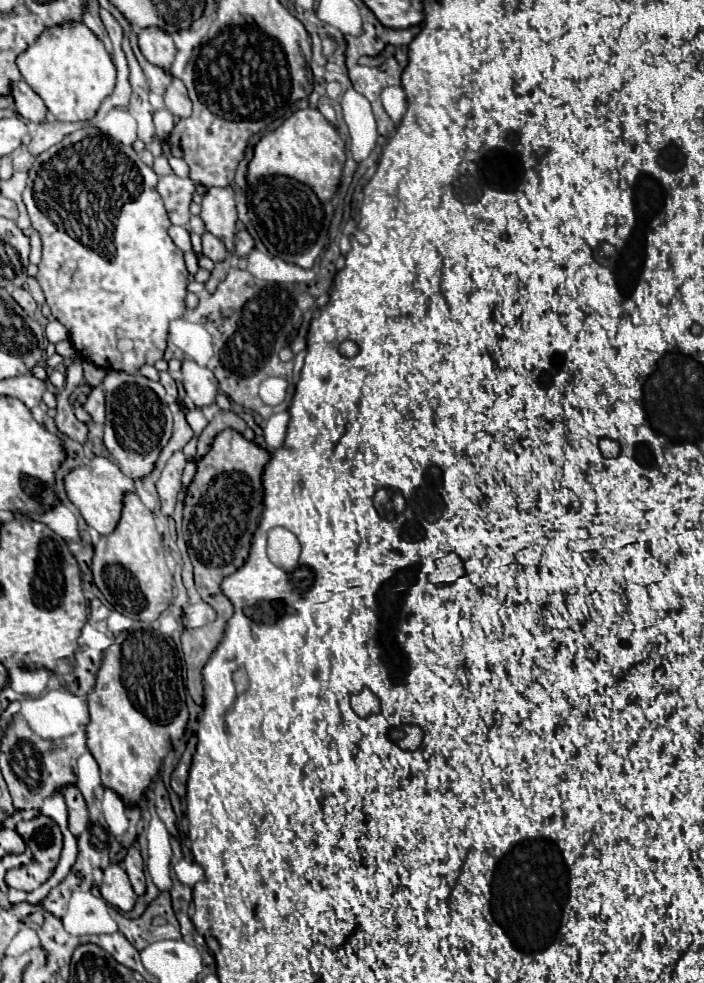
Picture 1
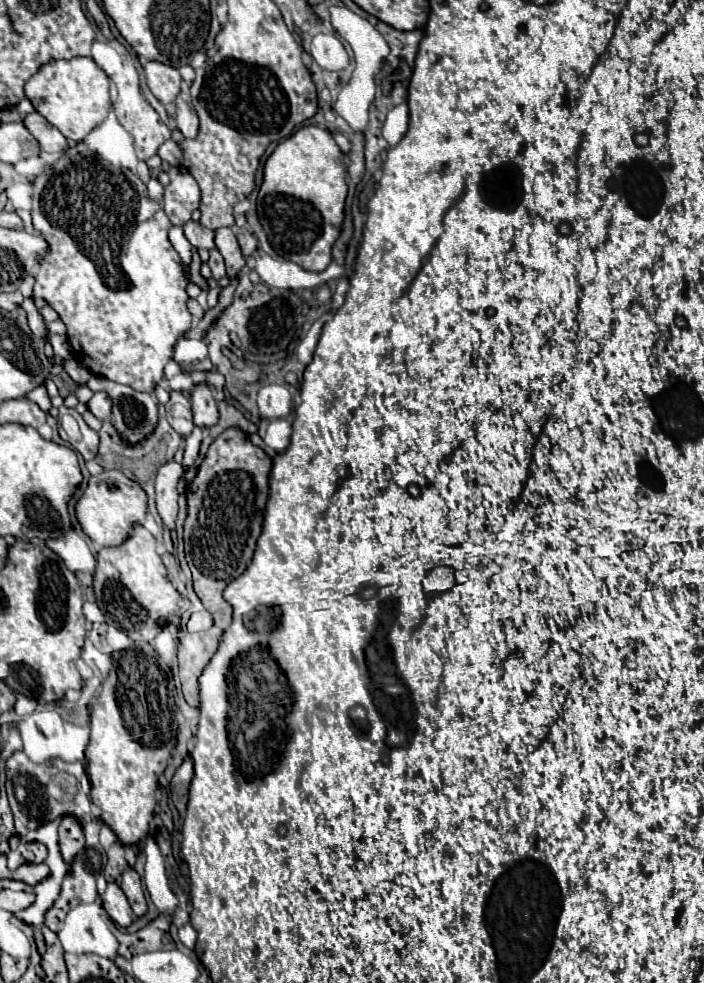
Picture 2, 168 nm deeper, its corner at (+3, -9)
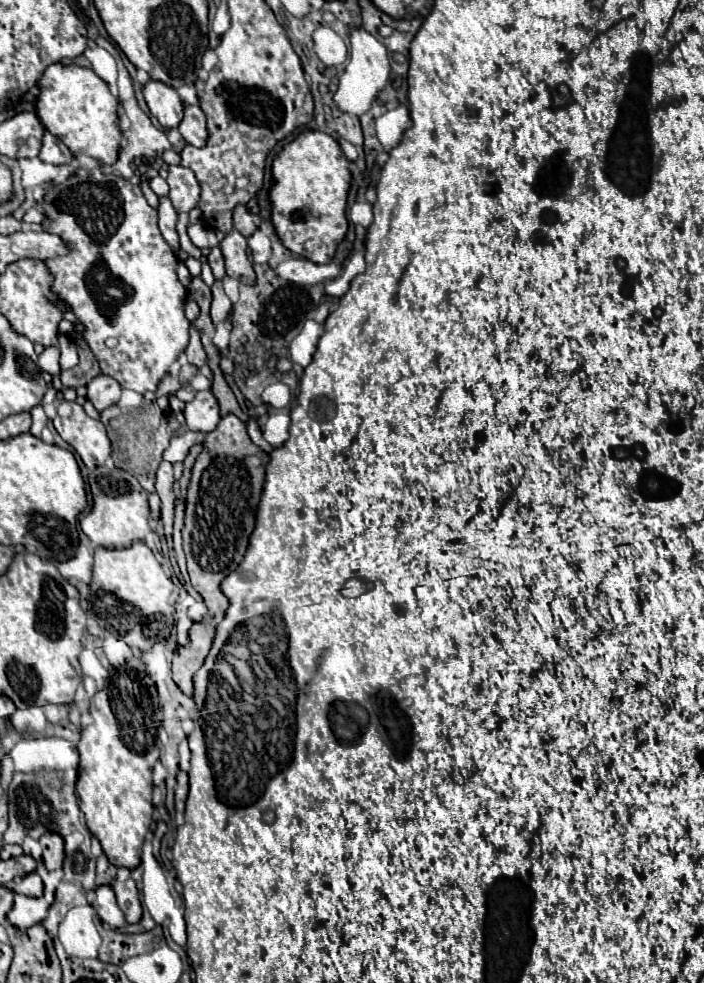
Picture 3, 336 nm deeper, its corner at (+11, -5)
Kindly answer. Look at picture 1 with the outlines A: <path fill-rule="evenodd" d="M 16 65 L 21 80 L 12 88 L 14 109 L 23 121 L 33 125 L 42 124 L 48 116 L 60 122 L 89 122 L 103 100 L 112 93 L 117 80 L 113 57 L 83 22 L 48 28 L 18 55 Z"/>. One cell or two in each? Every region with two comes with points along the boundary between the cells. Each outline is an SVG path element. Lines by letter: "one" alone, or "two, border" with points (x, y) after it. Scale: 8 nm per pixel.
A: two, border (21, 79), (41, 99), (47, 107), (49, 115)

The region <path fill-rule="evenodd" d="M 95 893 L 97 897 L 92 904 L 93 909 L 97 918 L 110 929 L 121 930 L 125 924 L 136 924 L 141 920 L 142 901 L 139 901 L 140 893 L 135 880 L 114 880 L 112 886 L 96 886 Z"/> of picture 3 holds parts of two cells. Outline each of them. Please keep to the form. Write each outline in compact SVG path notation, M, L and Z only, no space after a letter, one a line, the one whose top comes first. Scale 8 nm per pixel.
M131 878L124 882L114 880L112 888L119 908L125 914L127 924L139 923L142 915L142 901L139 901L140 893L136 887L135 880L133 881Z
M96 886L95 893L97 897L92 906L97 918L107 924L110 929L121 930L127 924L127 920L119 908L112 886Z

